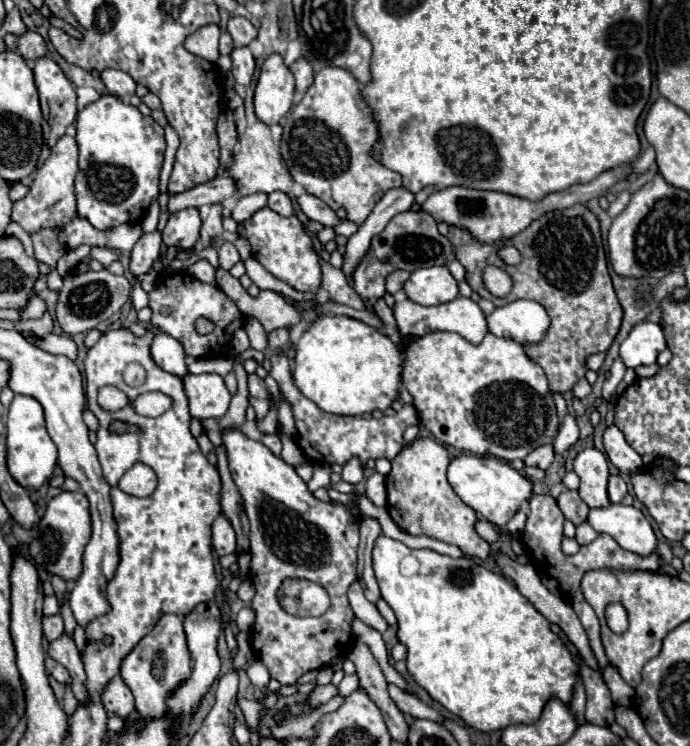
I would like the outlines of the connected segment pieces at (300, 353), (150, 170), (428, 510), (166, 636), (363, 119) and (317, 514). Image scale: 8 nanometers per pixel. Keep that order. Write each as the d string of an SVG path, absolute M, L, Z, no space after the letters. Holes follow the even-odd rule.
M322 314L316 322L310 324L310 328L298 340L296 358L294 358L296 368L292 374L294 374L296 388L308 400L312 400L318 408L330 414L360 416L360 414L368 414L374 410L384 412L398 398L400 382L402 382L402 360L404 360L404 352L398 344L390 340L390 336L348 316Z
M100 96L96 102L78 112L76 130L76 142L80 148L80 170L74 182L78 216L102 232L120 224L142 224L150 204L158 200L158 176L166 150L164 130L152 120L152 116L144 116L138 108L124 104L118 96Z
M416 438L412 444L404 444L402 452L398 452L398 456L392 460L392 470L386 476L386 510L404 532L454 544L464 552L466 558L486 560L492 556L492 548L474 530L478 514L466 506L448 484L446 470L450 466L450 460L452 454L448 448L432 438Z
M164 614L154 630L146 634L138 646L122 660L120 676L136 698L136 710L148 720L166 712L166 698L170 692L190 674L190 654L186 648L186 636L182 620L176 614Z
M326 66L316 72L314 84L308 88L300 104L292 108L288 120L284 122L282 158L288 164L292 178L302 184L308 194L324 200L332 210L344 206L348 212L348 220L360 226L372 212L374 204L384 196L384 192L402 184L402 176L398 176L398 172L390 172L388 168L382 168L378 160L374 160L376 144L378 124L374 124L374 112L370 112L370 106L366 104L366 100L362 100L362 86L344 68Z
M236 428L222 432L222 442L228 452L232 478L242 494L244 508L250 520L250 552L252 552L250 582L256 588L256 596L250 602L250 606L256 612L256 622L252 628L252 638L254 638L252 646L254 646L254 652L260 656L260 660L266 664L272 678L276 678L280 684L292 684L304 672L330 666L332 660L344 658L354 646L354 634L352 634L354 612L350 608L346 592L350 584L354 584L358 578L358 570L356 570L358 526L354 516L342 504L322 502L314 498L306 482L296 474L294 466L274 456L262 442L254 442L246 438ZM284 578L306 578L306 580L318 582L320 586L326 588L330 596L330 608L318 618L296 618L286 614L276 600L276 590Z

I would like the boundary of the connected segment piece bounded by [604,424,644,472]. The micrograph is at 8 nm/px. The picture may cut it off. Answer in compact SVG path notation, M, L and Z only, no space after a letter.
M616 424L606 426L604 448L606 448L610 462L622 472L634 472L644 464L642 456L638 452L634 452L634 448L630 448L630 444L626 444L626 440Z

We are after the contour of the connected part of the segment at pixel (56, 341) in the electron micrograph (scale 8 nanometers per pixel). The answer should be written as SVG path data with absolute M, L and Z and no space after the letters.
M46 334L44 338L36 338L36 346L50 354L64 354L70 360L76 360L76 344L68 336Z

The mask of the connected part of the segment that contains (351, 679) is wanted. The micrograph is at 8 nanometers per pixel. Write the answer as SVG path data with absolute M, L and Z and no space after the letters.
M356 673L346 675L338 685L339 695L348 696L359 686L359 678Z

